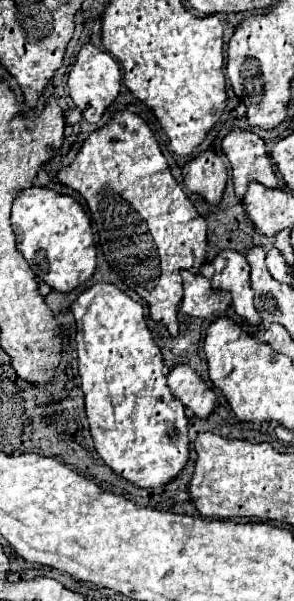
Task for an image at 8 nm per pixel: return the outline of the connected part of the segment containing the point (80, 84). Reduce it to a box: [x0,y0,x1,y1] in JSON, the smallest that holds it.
[69,43,121,123]

